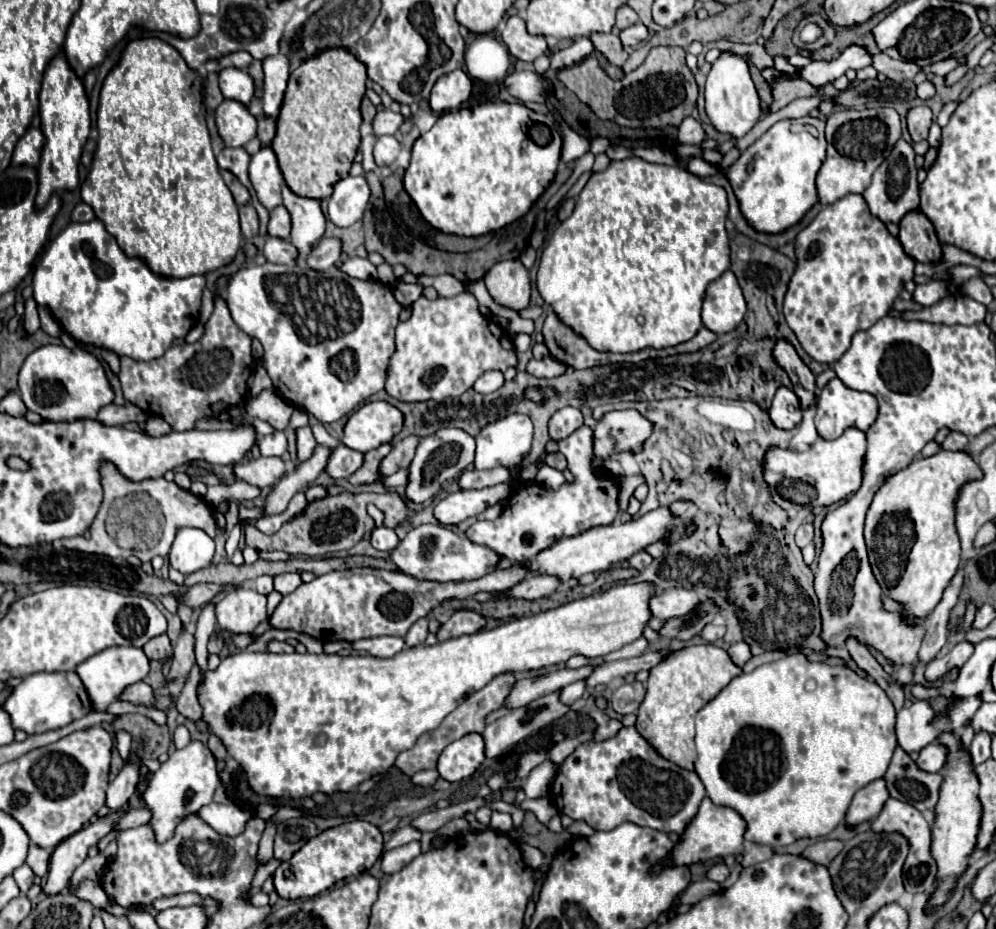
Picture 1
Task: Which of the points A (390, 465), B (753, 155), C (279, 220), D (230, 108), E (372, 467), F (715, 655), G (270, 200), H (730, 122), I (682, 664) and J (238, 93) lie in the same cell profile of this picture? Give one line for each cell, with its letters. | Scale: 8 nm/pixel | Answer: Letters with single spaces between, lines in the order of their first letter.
A
B
C
D
E
F I
G
H
J

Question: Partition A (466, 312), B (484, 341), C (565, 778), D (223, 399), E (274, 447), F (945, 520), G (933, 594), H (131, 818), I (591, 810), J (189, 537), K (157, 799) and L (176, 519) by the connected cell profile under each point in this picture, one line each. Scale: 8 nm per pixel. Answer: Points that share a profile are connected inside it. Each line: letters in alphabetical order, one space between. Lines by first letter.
A B
C I
D
E
F G
H
J
K
L

